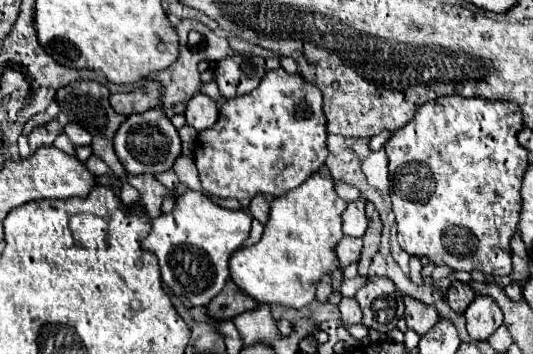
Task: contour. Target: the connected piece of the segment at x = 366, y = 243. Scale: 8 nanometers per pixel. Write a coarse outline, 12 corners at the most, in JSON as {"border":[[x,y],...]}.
{"border":[[367,204],[369,228],[363,236],[359,276],[367,276],[371,258],[379,250],[381,222]]}

